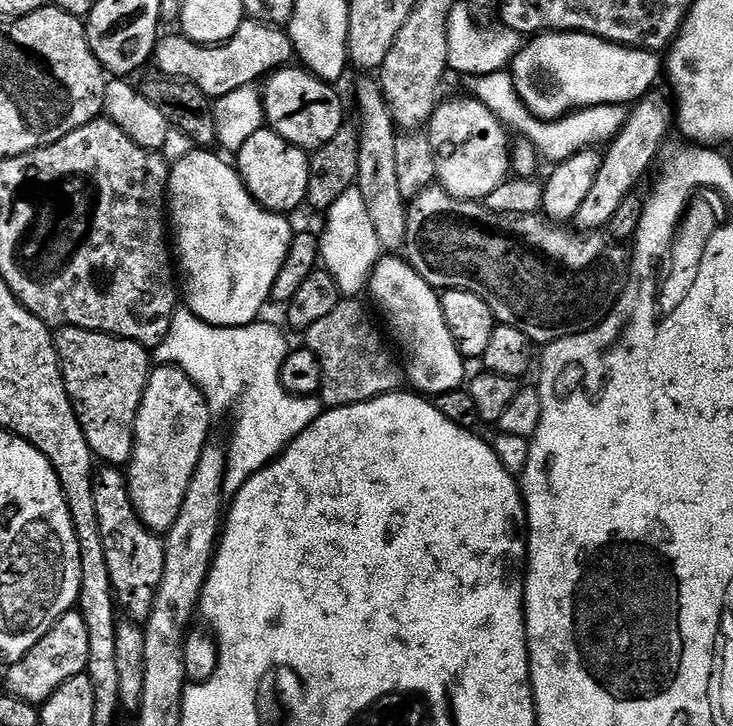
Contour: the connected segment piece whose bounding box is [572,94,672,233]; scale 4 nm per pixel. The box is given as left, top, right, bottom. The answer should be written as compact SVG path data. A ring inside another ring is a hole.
M650 94L633 105L621 132L607 147L608 152L605 151L603 155L602 165L595 176L594 184L573 218L572 222L577 231L583 233L601 231L607 227L624 199L631 195L631 189L639 176L649 168L657 156L668 134L669 126L672 126L671 111L669 107L667 110L656 94Z

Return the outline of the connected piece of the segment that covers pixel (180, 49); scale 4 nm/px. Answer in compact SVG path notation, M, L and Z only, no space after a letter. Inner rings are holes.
M245 20L239 31L223 45L196 44L183 34L165 35L157 43L154 64L157 64L161 75L186 79L199 86L203 97L217 100L236 89L249 87L260 76L265 77L269 72L289 65L294 55L295 48L287 31L275 25Z

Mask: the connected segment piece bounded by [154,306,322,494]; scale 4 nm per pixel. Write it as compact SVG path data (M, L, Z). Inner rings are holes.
M180 306L172 316L166 338L154 350L157 365L181 368L202 389L204 397L208 399L208 407L213 413L220 414L226 411L248 388L248 405L236 420L232 441L226 444L228 469L224 474L224 490L228 494L235 494L255 472L261 472L264 467L271 464L319 418L322 411L321 401L316 396L291 396L289 392L284 391L280 381L280 363L288 356L290 343L288 344L287 338L284 337L283 327L280 329L272 324L260 323L244 324L241 328L215 328L214 325L198 318L186 306Z

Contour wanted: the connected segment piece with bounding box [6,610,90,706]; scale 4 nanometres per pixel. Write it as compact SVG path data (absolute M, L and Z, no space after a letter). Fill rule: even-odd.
M71 610L58 619L50 631L20 661L9 665L7 691L24 701L40 706L70 678L81 675L88 662L90 639L82 613Z

